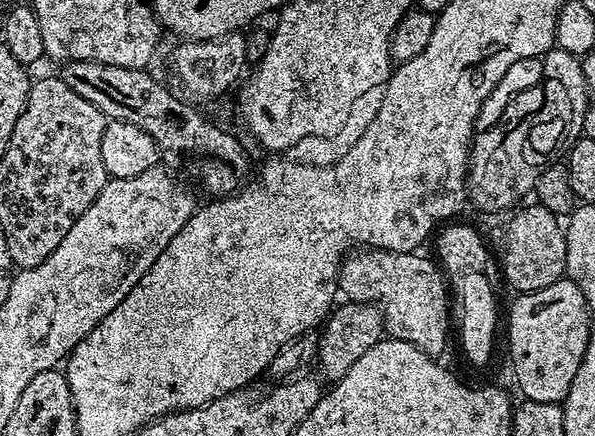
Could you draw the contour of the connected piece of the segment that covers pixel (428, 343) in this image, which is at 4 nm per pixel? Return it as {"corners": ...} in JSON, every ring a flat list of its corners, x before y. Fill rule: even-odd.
{"corners":[[352,249,339,266,337,290,348,302,376,303,383,311,383,329,390,337,405,340,426,354,439,356,447,346,447,329,453,326,452,319,451,322,447,319,445,274,432,259,431,263,421,255,410,250]]}

